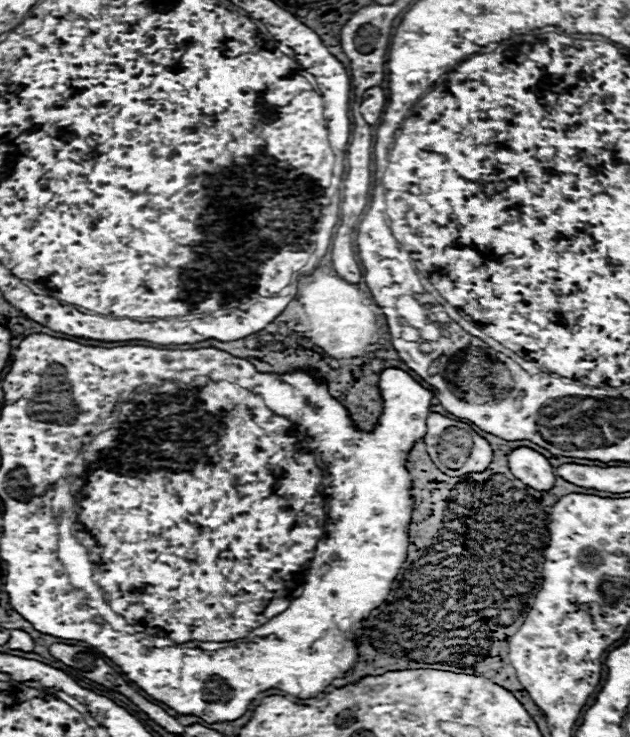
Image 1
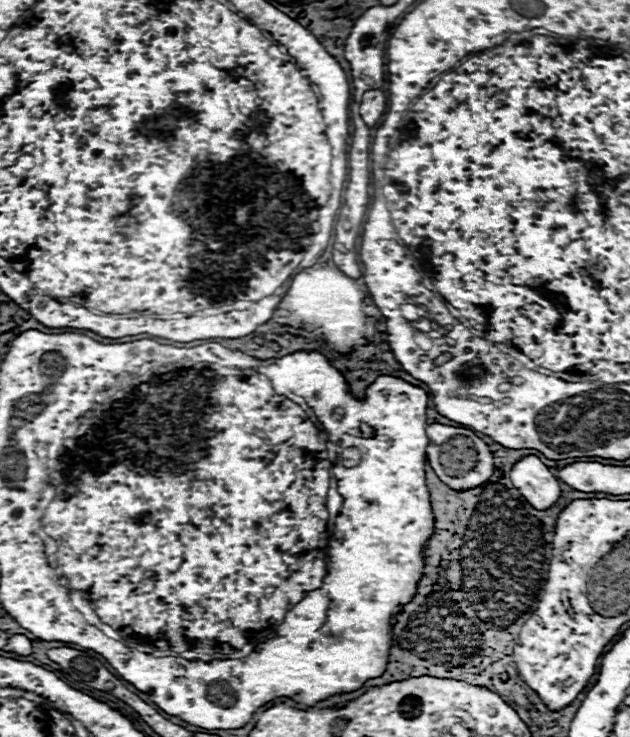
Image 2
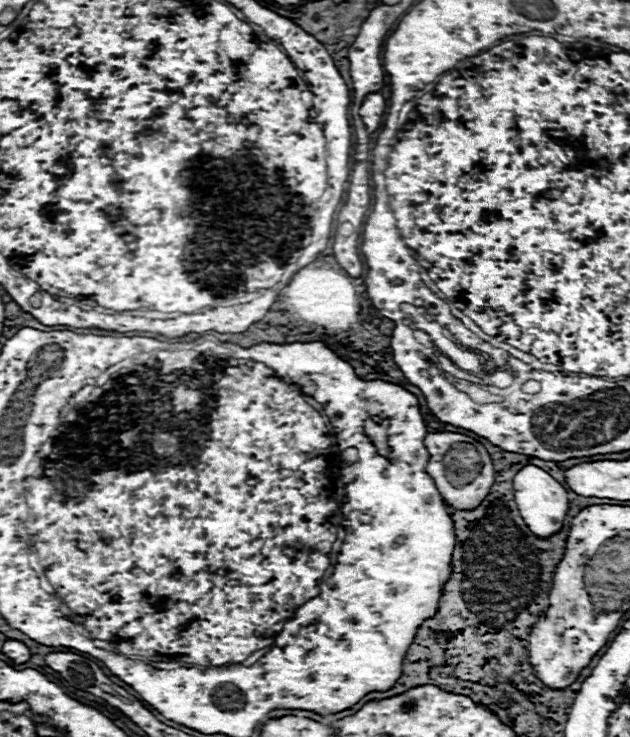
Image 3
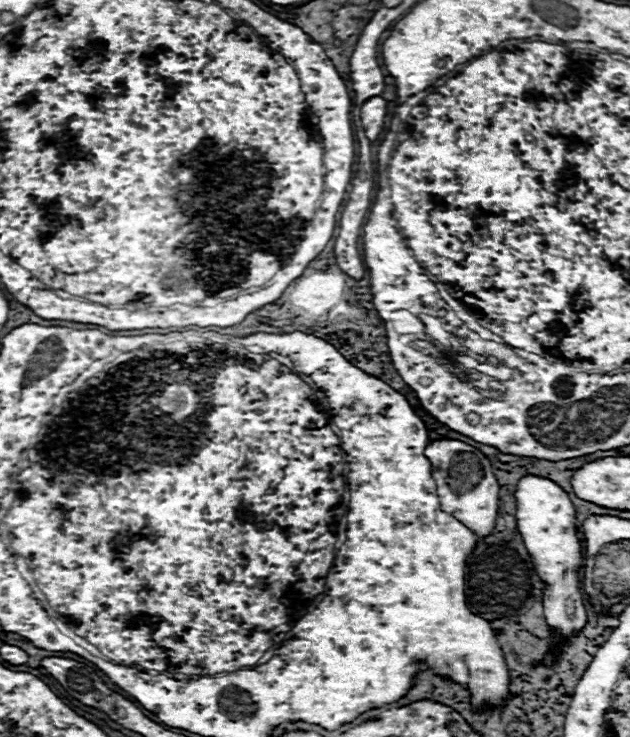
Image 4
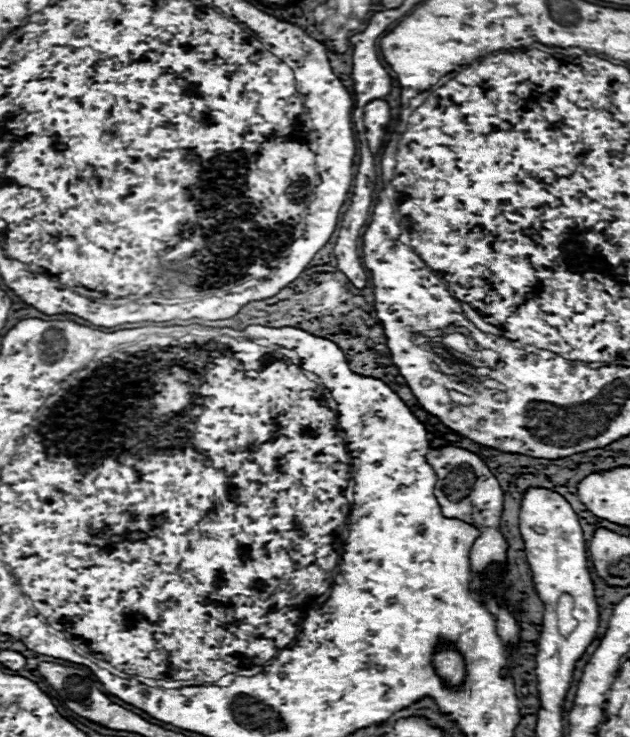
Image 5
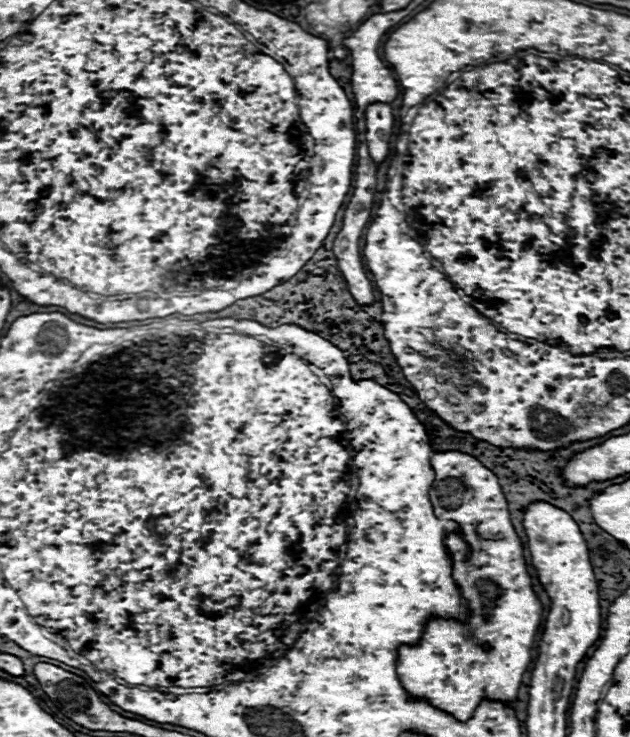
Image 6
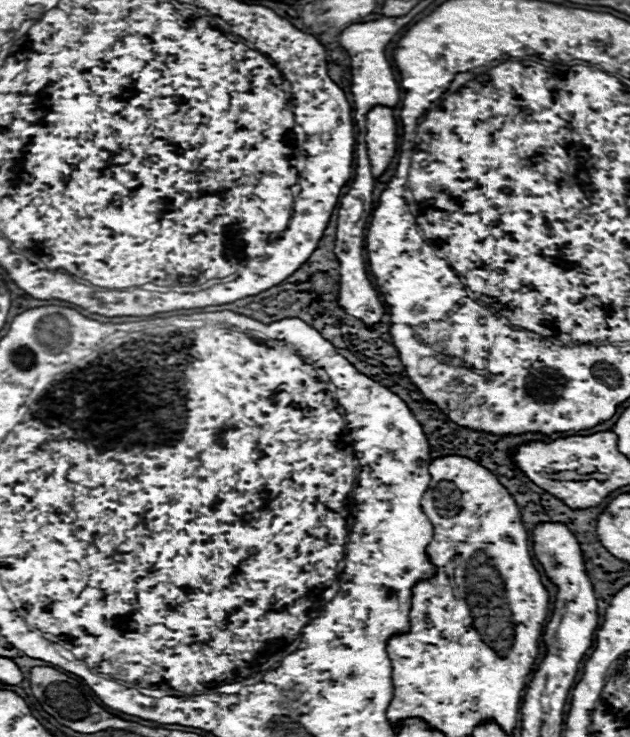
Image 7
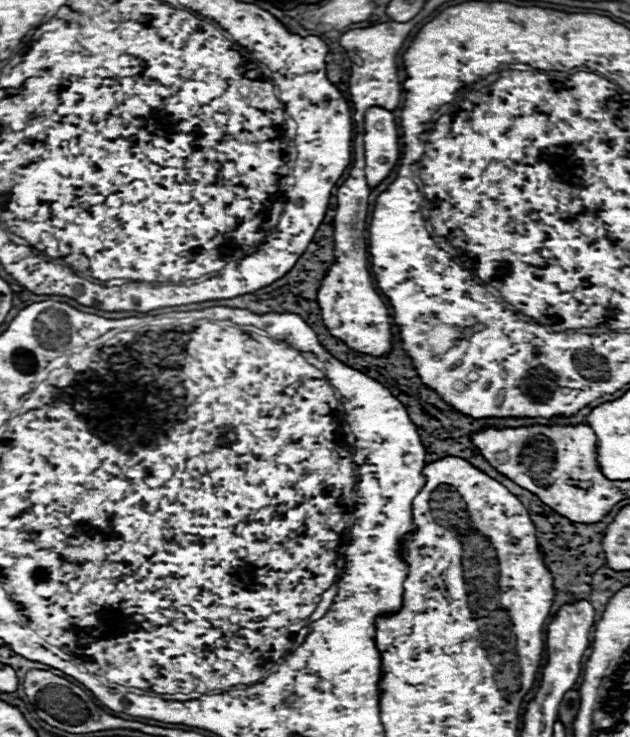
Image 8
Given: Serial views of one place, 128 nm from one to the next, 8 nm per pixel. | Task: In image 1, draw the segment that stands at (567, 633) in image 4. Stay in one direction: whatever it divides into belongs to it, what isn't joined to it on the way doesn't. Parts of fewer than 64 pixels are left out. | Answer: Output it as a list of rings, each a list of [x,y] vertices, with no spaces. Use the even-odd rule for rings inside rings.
[[[522,446],[522,448],[512,450],[512,454],[508,456],[508,466],[518,480],[526,482],[526,486],[530,486],[534,490],[548,492],[548,490],[552,490],[552,486],[556,482],[550,462],[532,448]]]

